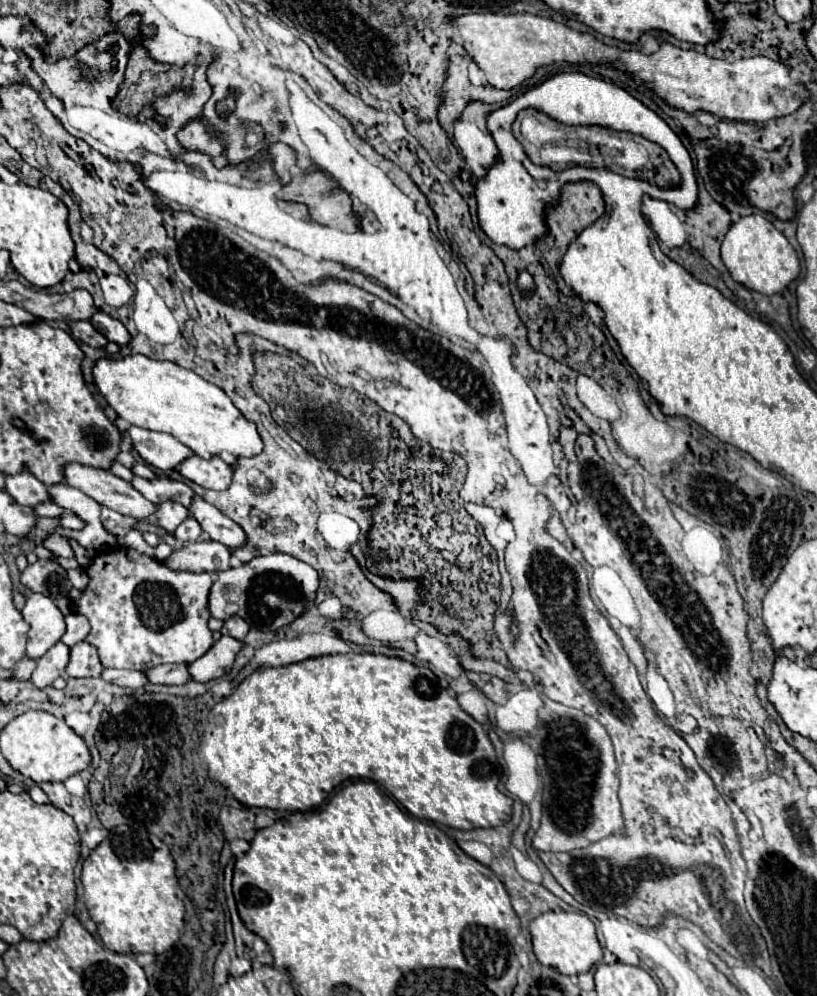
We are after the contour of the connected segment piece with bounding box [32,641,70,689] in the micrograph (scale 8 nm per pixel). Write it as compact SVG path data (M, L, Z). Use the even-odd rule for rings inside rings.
M58 641L54 647L46 651L46 655L38 659L38 665L32 673L32 683L40 689L52 685L52 681L64 673L68 661L70 661L70 647Z

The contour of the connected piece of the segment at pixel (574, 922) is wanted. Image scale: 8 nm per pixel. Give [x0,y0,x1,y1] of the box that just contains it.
[530,911,602,975]

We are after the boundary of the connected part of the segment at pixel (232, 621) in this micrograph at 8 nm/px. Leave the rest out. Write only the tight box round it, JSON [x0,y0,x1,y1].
[222,615,250,639]

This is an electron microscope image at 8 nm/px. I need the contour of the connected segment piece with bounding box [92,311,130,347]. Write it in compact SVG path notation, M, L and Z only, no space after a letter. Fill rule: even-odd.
M98 311L98 313L92 317L92 325L94 325L102 335L106 335L110 341L118 343L120 347L124 347L126 343L130 343L130 333L126 331L126 327L124 327L118 319L106 315L104 311Z

